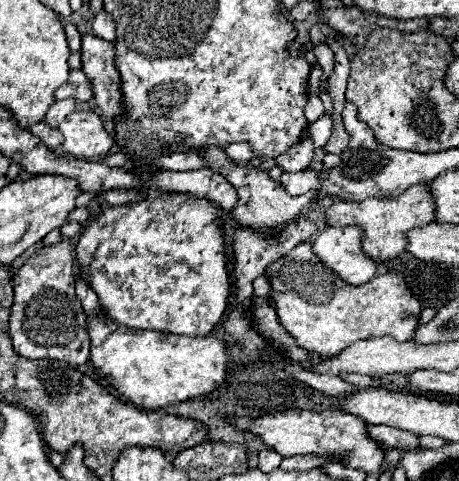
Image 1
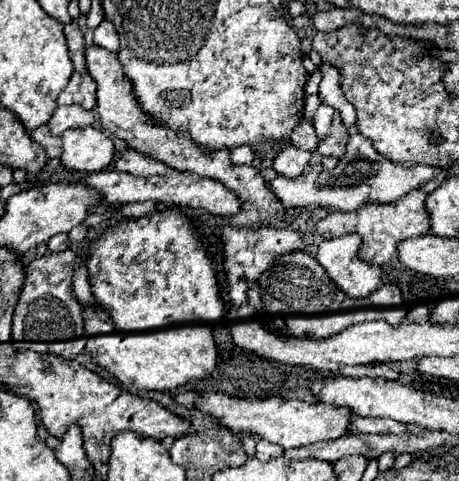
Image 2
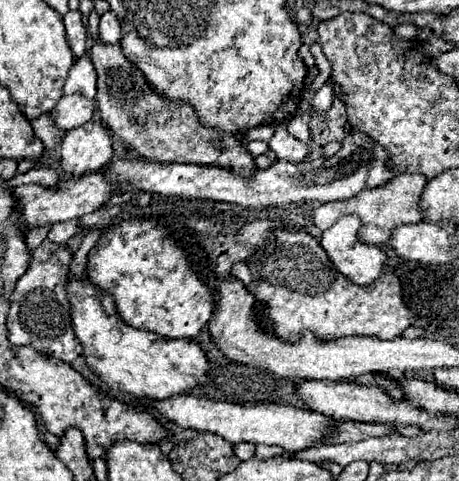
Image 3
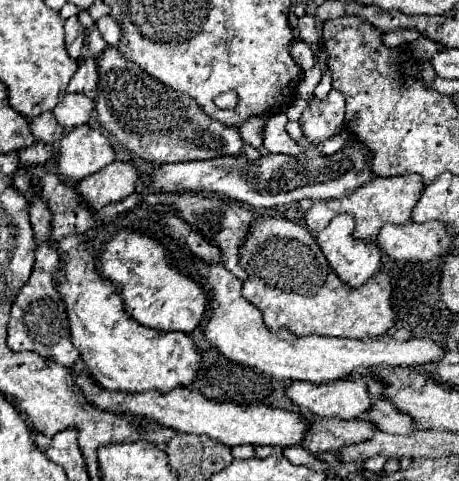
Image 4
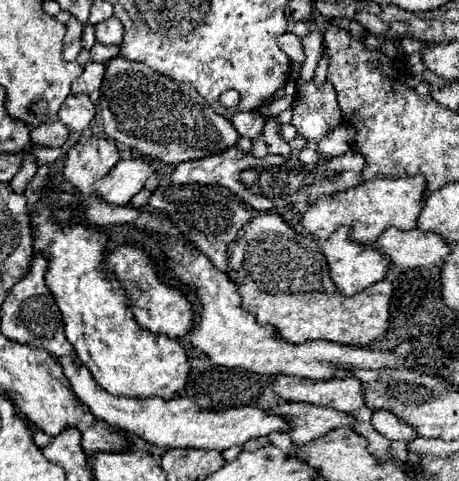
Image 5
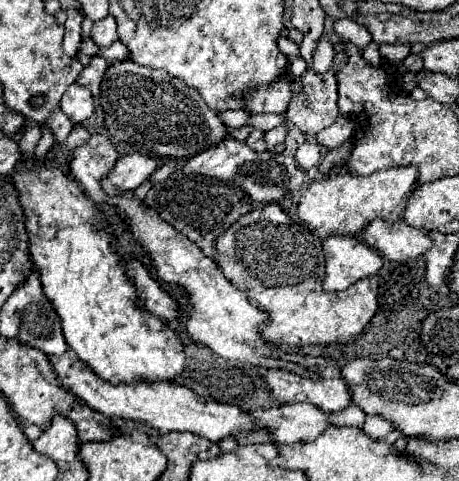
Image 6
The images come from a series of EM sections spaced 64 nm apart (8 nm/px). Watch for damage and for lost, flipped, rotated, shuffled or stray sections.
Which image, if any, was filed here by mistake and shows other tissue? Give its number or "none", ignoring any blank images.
none

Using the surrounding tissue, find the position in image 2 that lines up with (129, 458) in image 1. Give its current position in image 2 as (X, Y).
(128, 448)

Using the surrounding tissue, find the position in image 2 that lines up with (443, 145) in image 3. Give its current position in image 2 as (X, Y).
(444, 158)

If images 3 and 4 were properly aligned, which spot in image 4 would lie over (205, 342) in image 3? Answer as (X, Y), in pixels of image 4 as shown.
(207, 339)

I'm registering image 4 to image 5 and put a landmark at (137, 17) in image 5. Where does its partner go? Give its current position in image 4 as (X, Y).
(132, 15)

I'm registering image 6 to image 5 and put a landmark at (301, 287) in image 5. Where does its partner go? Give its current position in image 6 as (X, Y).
(302, 281)

